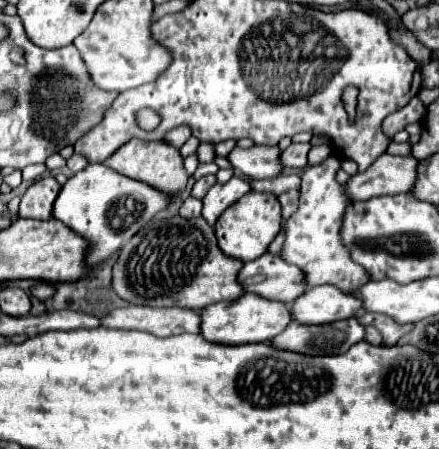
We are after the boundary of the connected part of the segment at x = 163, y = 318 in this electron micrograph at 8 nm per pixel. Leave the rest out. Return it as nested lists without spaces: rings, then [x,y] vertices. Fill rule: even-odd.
[[[124,306],[102,318],[102,326],[118,330],[142,330],[166,338],[176,334],[200,334],[200,310],[190,308],[152,308],[152,306]]]

